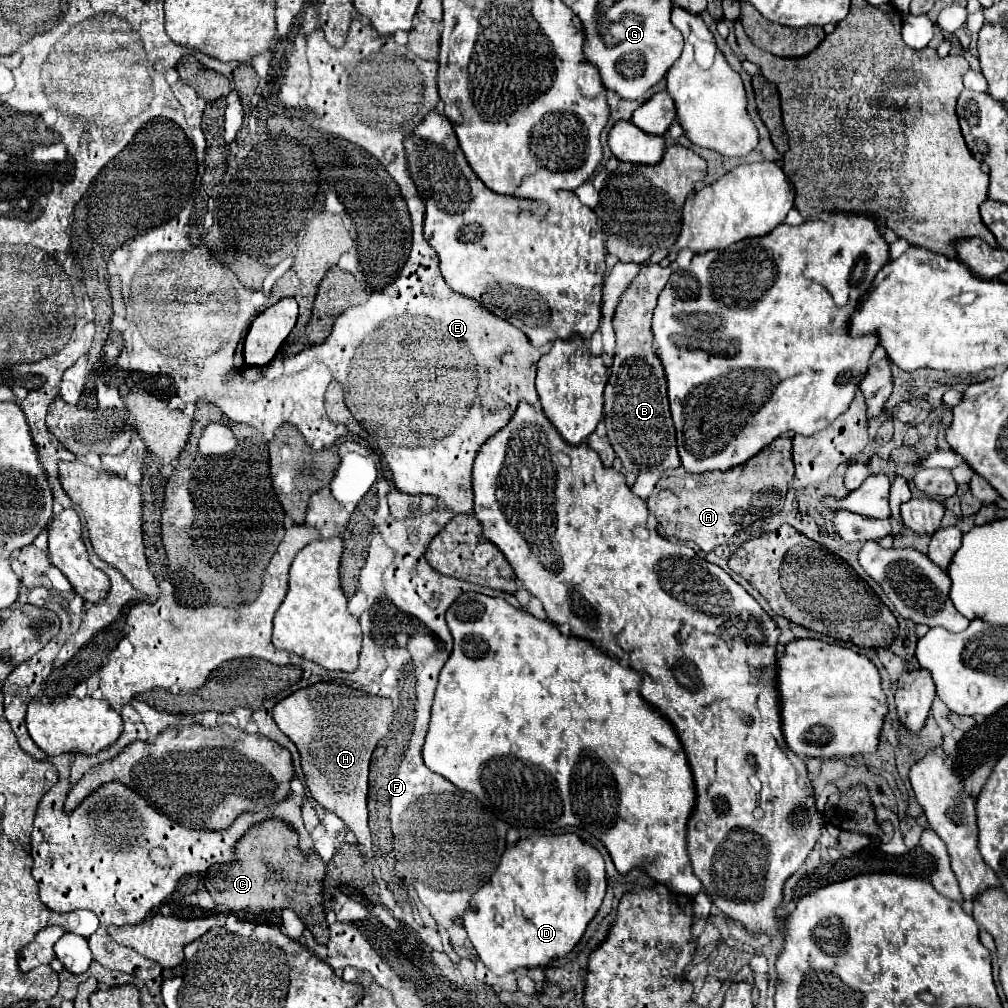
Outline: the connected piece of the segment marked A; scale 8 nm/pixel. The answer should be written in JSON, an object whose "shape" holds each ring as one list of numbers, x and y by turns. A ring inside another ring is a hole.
{"shape":[[778,437,770,447,764,447,742,467,702,475,680,471,660,477,646,503,656,521,666,527,666,533,684,541,694,541,702,551,712,551,714,547,726,543,738,529,776,515,782,509,788,483,792,479,792,441,788,437],[776,443,780,443,778,449,774,447]]}

